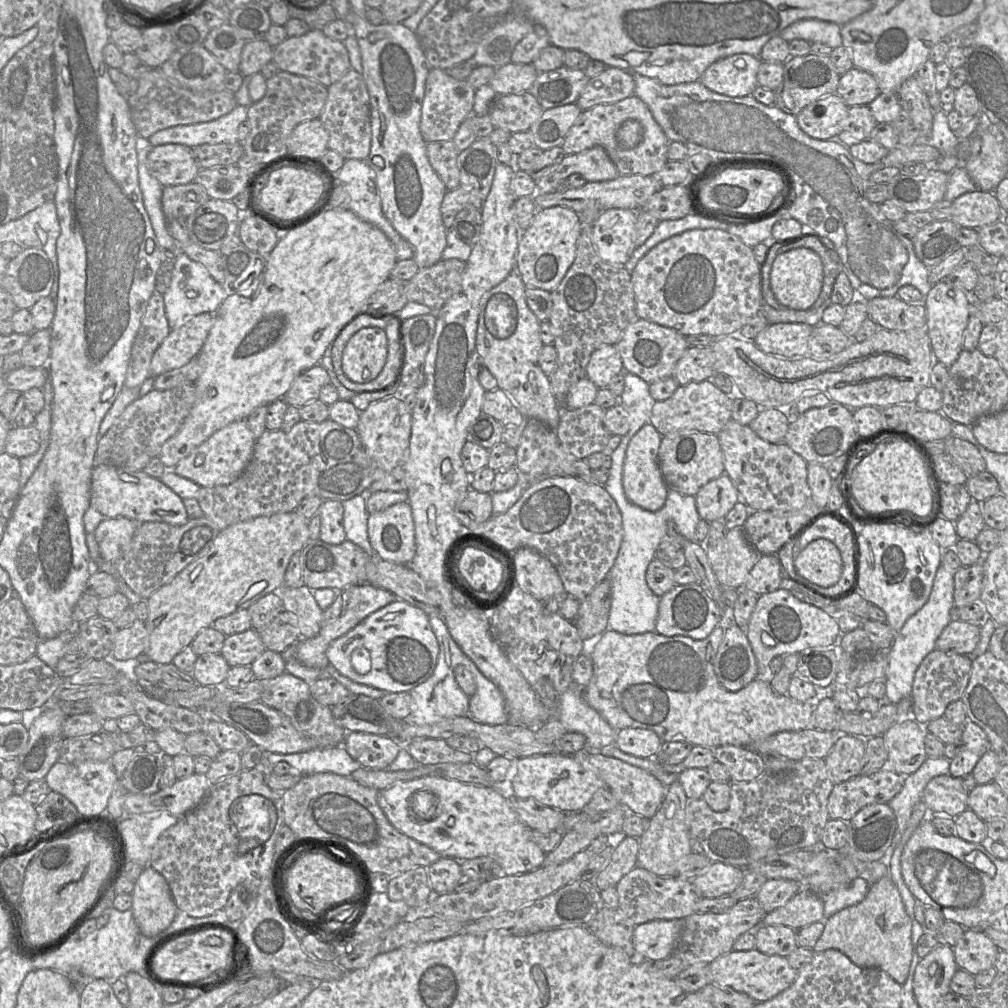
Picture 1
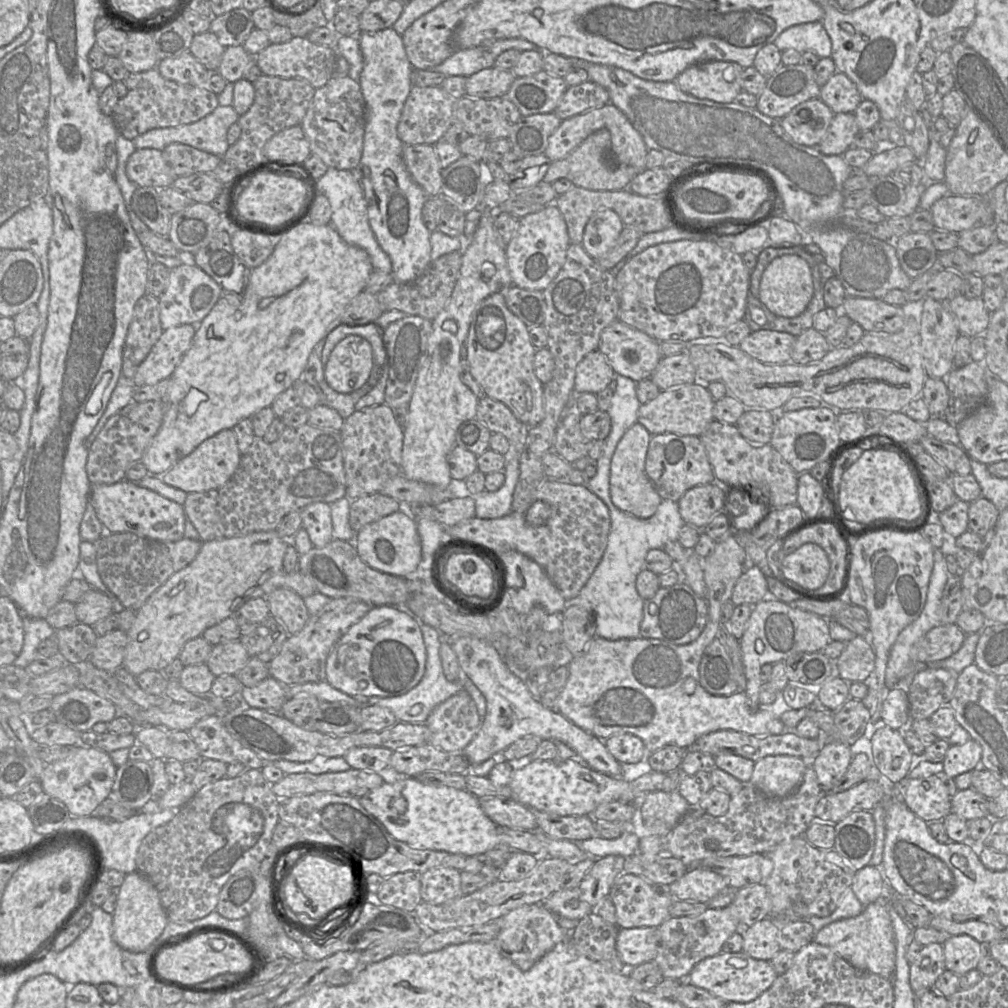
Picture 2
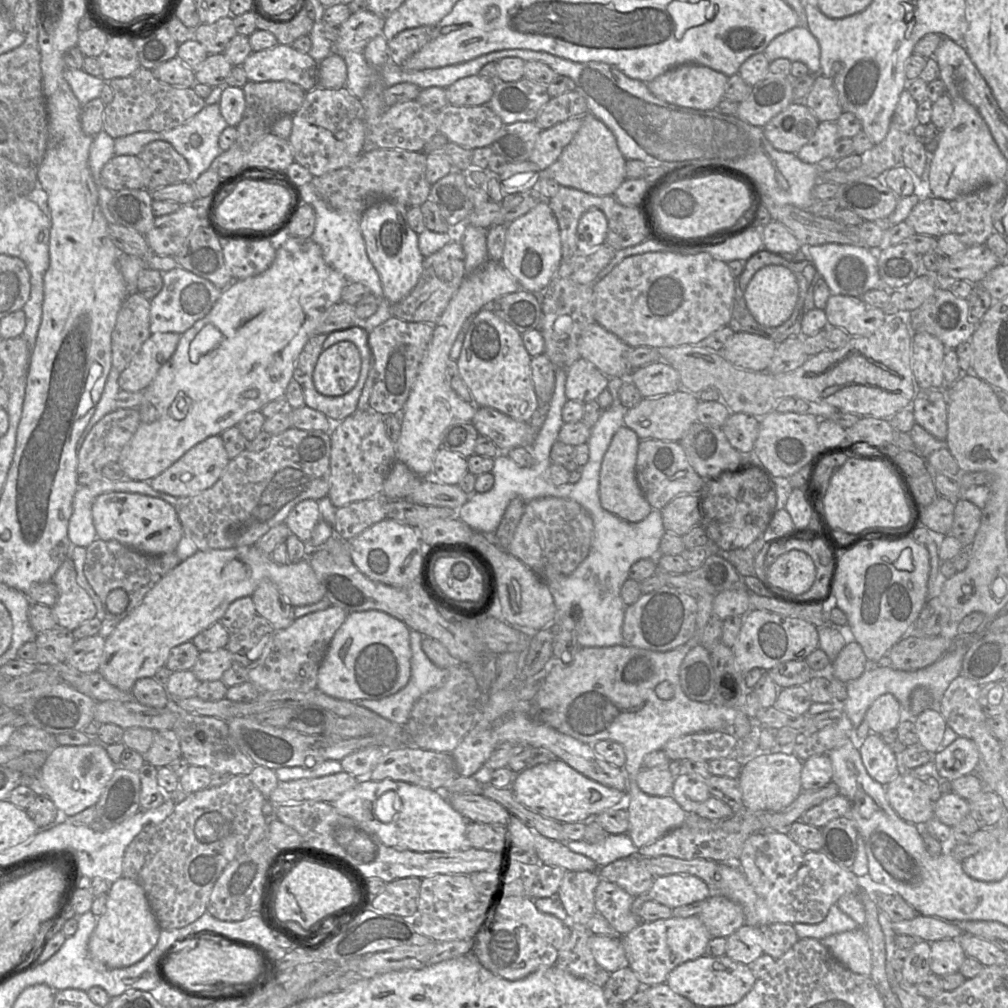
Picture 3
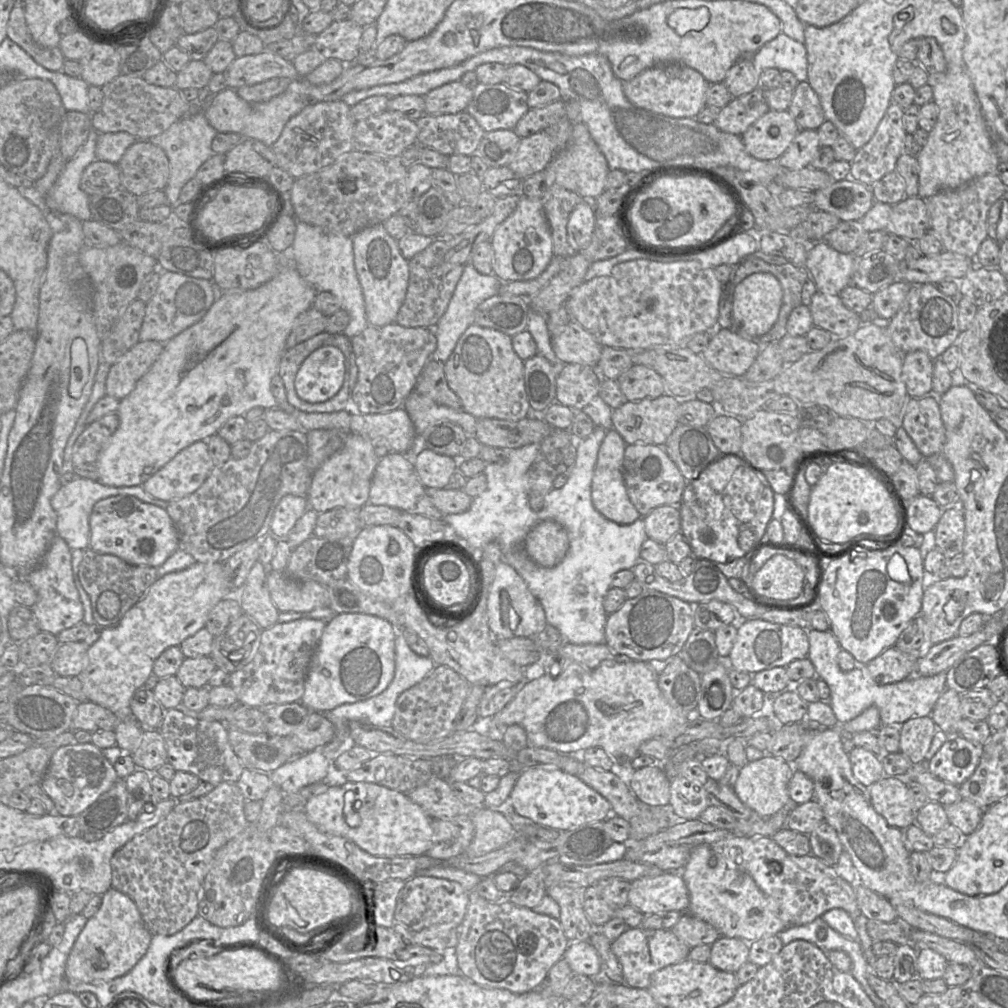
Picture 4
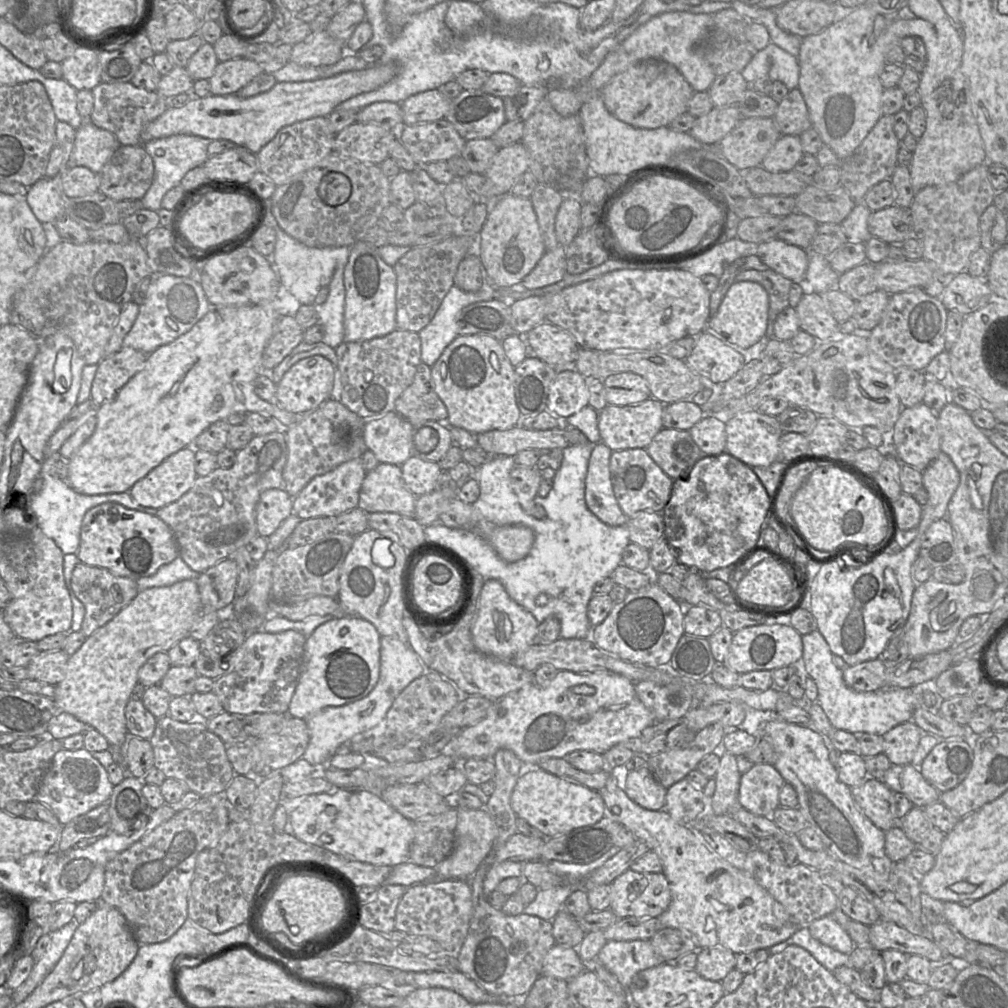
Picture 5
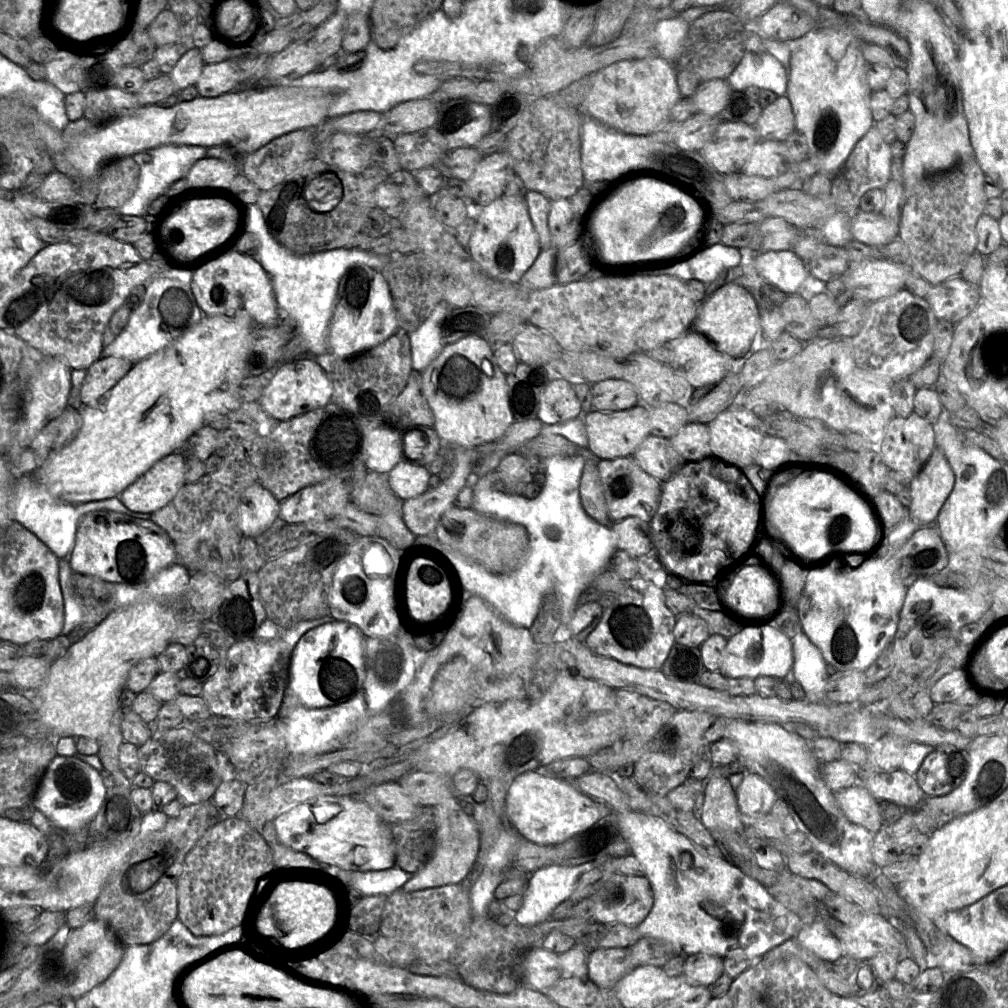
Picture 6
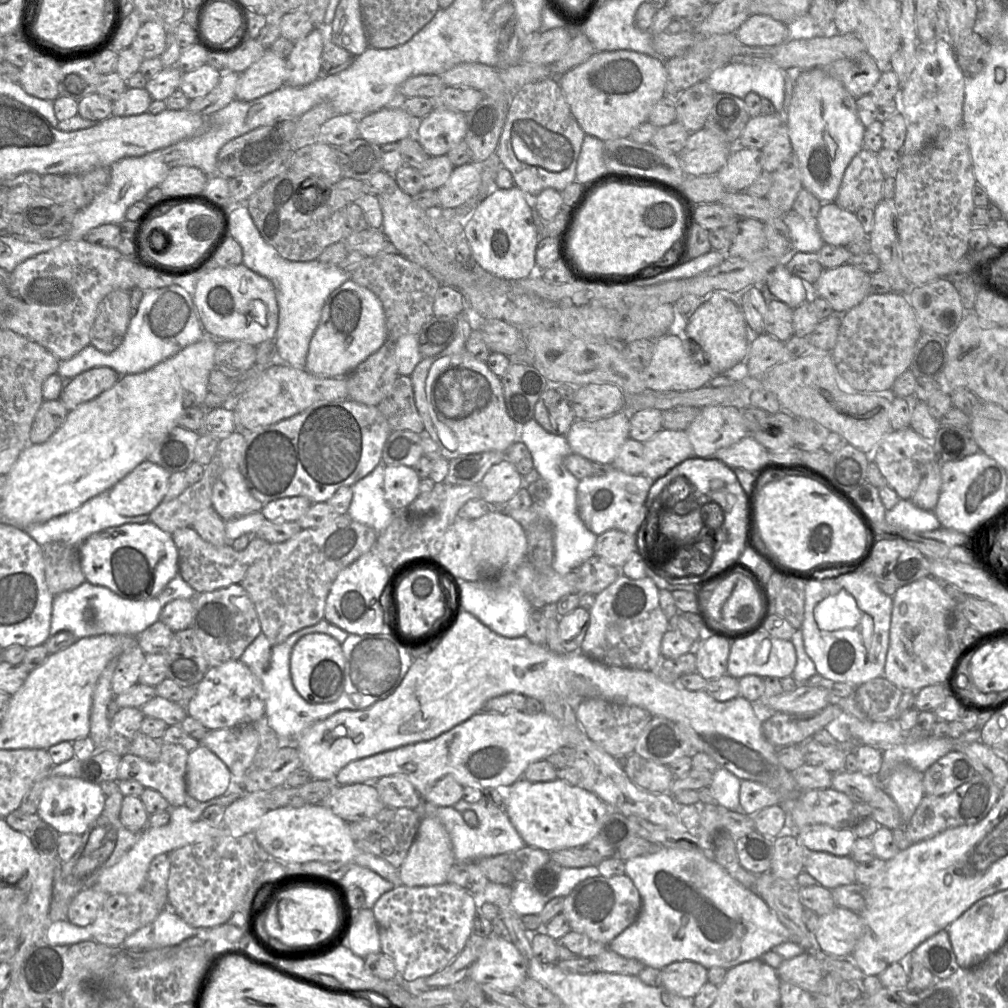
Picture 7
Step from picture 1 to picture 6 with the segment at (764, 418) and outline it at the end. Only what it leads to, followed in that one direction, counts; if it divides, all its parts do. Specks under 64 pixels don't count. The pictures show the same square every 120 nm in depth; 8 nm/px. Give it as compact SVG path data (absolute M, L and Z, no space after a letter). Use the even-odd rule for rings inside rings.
M688 423L670 443L685 462L695 462L712 456L708 424Z

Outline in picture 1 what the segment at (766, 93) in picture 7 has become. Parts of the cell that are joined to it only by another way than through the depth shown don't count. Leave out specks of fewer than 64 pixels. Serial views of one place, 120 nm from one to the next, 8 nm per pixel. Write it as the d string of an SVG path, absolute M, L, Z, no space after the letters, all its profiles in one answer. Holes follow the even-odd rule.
M818 19L798 20L783 29L779 36L787 42L803 39L810 43L820 42L832 49L842 45L841 26Z

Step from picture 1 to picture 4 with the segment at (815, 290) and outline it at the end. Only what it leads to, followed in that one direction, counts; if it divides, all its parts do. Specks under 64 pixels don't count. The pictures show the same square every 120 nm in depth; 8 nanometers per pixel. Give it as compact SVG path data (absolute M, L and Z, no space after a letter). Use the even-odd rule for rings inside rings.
M767 272L749 275L734 289L731 313L733 329L746 338L759 339L775 324L782 297L782 287L774 275Z

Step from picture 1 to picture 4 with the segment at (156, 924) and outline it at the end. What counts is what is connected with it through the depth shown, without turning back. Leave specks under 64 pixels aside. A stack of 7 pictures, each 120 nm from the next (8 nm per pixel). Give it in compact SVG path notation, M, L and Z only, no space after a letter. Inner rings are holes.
M110 888L102 895L97 913L88 919L66 961L65 975L70 981L111 980L130 971L146 953L153 934L145 925L135 902Z

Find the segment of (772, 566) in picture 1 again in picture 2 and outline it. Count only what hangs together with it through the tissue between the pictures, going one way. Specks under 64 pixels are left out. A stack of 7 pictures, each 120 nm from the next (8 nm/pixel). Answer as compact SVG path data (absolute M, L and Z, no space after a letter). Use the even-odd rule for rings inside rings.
M753 565L744 571L737 581L731 596L731 601L735 606L742 604L756 605L762 600L775 599L770 595L767 586L767 577Z

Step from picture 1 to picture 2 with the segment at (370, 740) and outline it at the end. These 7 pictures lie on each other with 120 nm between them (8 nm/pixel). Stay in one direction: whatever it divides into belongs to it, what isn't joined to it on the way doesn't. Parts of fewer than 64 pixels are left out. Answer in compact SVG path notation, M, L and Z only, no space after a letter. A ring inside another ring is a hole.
M355 747L348 750L344 759L353 769L385 773L390 766L393 751L385 747Z

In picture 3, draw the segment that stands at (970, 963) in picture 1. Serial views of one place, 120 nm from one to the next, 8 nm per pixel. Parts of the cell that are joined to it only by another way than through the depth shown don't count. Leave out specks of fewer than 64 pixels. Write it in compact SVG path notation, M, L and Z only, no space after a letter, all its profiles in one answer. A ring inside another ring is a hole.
M944 939L930 943L930 971L939 977L959 972L967 958L956 940Z

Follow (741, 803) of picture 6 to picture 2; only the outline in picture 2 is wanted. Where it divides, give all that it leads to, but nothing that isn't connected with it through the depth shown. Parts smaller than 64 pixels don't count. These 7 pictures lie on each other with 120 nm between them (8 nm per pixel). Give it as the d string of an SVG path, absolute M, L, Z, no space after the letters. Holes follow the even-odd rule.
M767 756L755 762L749 784L767 796L786 797L800 785L807 765L799 757Z

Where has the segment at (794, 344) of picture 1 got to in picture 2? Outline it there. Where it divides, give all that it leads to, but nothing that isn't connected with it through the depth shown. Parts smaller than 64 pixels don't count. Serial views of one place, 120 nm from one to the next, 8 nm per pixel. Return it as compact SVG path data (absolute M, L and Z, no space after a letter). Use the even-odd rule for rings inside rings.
M773 330L751 332L738 347L752 358L767 364L790 362L796 337Z

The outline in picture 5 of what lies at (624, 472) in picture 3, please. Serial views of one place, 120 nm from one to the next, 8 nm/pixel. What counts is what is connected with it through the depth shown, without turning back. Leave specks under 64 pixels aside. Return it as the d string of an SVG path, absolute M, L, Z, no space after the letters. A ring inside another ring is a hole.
M602 442L594 445L585 480L585 502L589 510L610 526L625 525L628 518L614 494L610 458L612 450Z

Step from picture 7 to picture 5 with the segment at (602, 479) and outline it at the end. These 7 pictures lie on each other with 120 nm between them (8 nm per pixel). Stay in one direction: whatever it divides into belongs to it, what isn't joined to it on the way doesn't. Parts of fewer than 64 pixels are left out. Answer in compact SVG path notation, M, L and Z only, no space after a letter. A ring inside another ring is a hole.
M646 449L613 451L609 467L615 497L627 517L641 511L662 512L670 498L674 480L662 471Z

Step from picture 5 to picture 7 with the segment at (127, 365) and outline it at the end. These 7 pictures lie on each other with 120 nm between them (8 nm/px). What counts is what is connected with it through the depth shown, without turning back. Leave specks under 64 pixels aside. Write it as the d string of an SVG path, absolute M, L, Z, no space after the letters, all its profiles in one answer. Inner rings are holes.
M109 367L92 368L70 381L63 379L63 389L59 400L68 411L74 410L110 389L120 377Z

